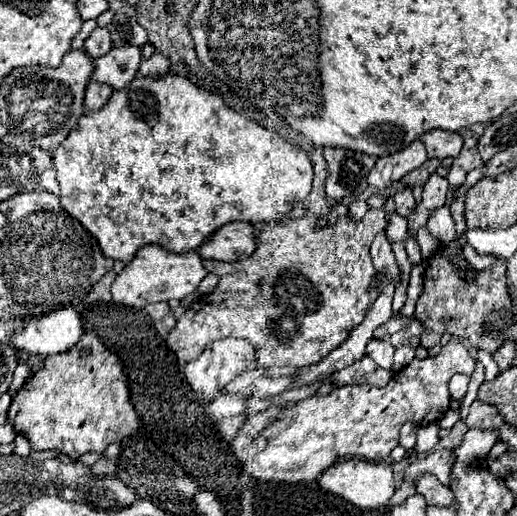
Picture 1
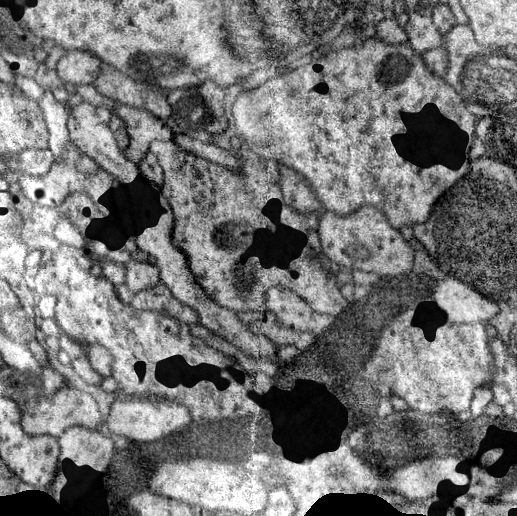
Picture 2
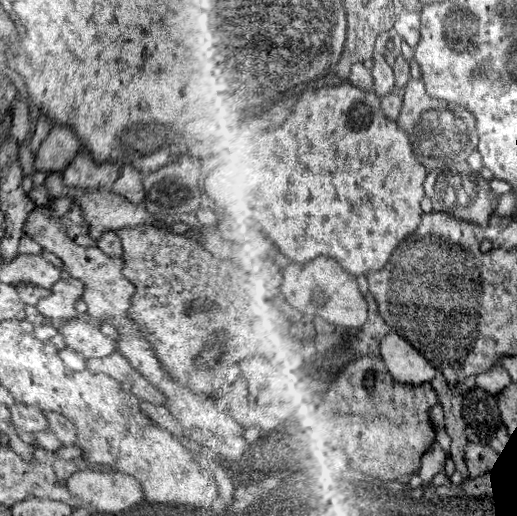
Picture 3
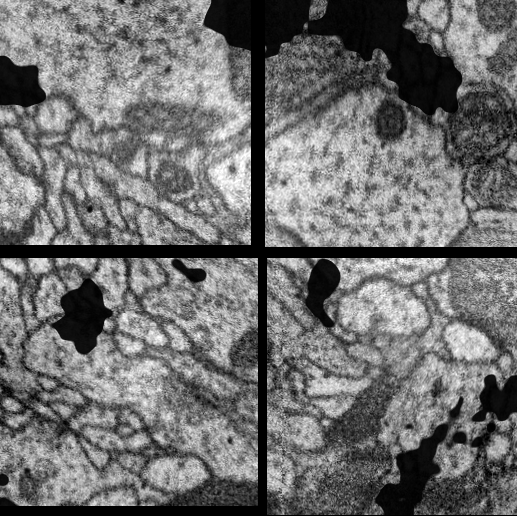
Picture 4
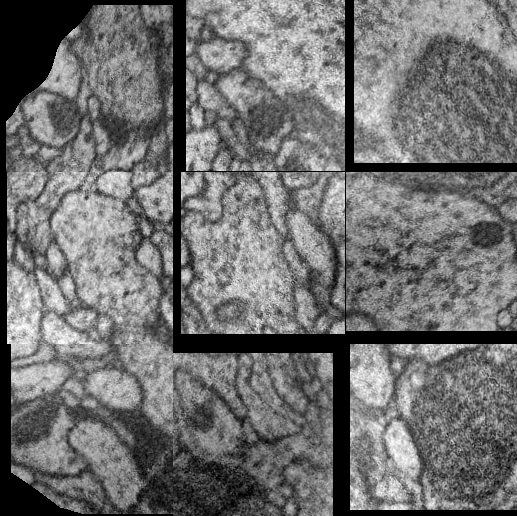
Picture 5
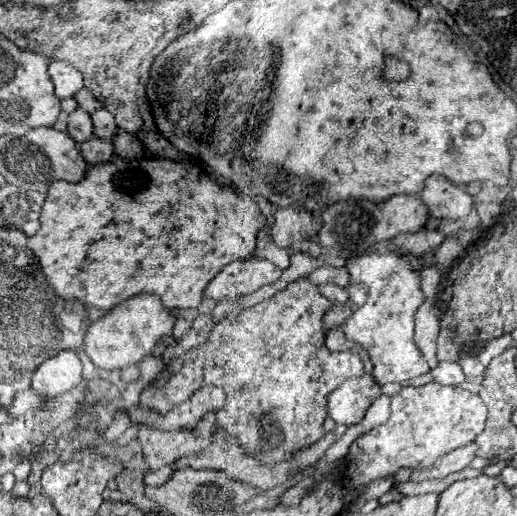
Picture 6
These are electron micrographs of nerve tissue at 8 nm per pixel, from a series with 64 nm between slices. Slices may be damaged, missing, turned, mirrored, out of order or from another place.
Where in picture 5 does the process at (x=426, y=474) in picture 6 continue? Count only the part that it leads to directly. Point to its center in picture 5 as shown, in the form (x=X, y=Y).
(x=56, y=261)

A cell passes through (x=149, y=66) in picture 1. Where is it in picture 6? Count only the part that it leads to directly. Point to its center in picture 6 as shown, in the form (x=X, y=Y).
(x=126, y=146)

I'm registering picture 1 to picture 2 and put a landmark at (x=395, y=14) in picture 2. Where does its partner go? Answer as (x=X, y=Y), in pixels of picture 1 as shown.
(x=152, y=51)

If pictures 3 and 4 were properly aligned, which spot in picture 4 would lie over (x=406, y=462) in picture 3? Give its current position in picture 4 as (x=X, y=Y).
(x=469, y=456)

